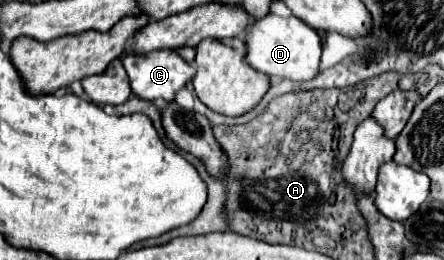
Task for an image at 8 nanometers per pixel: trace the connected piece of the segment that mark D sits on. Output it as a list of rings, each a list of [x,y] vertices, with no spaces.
[[[264,16],[256,20],[246,34],[246,62],[266,76],[278,76],[288,80],[310,80],[320,68],[322,42],[314,28],[304,24],[296,16]]]

